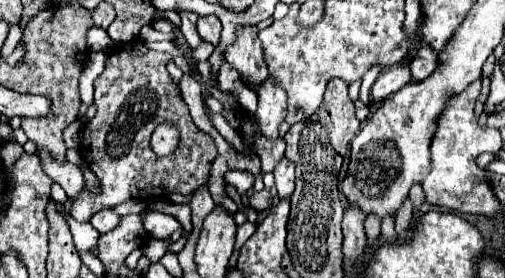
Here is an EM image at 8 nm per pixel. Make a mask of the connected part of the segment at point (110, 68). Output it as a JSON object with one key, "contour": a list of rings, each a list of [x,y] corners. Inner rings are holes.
{"contour":[[[135,38],[133,42],[115,46],[105,62],[105,70],[103,74],[95,80],[95,106],[97,106],[97,114],[95,118],[83,126],[81,132],[81,146],[79,146],[79,154],[81,158],[89,164],[89,168],[97,174],[97,178],[101,180],[101,188],[103,192],[99,196],[93,196],[91,192],[81,192],[81,196],[77,196],[77,200],[71,204],[71,216],[77,222],[89,222],[89,218],[107,208],[107,206],[115,206],[121,204],[129,198],[137,198],[137,200],[161,200],[167,198],[169,194],[191,194],[195,188],[199,188],[211,172],[211,162],[217,156],[217,148],[215,142],[209,134],[203,134],[191,120],[187,104],[177,96],[177,88],[173,86],[173,80],[167,72],[167,62],[173,60],[171,54],[167,52],[157,52],[157,50],[149,50],[141,38]],[[169,122],[173,124],[179,132],[179,146],[171,156],[159,158],[153,150],[151,150],[151,134],[153,130],[163,124]]]}

